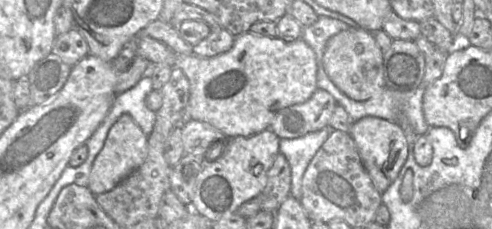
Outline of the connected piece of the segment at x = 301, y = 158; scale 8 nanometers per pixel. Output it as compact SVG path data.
M325 127L294 139L280 139L279 151L285 156L291 167L290 195L300 202L302 197L303 175L323 143L329 137L331 129Z

